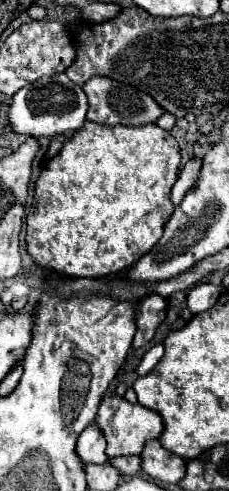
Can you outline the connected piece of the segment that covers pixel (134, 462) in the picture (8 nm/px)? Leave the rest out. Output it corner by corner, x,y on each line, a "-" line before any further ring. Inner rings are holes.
137,455
131,457
117,457
117,459
109,459
109,463
123,475
137,475
141,471
141,459

